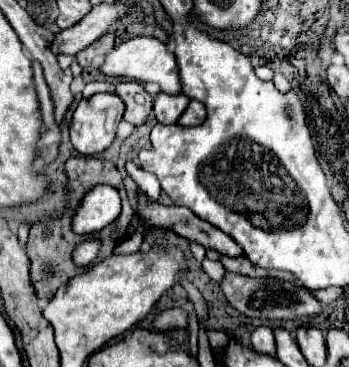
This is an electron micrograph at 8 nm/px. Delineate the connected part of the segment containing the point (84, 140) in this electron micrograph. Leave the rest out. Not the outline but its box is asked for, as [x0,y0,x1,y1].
[71,93,125,155]

